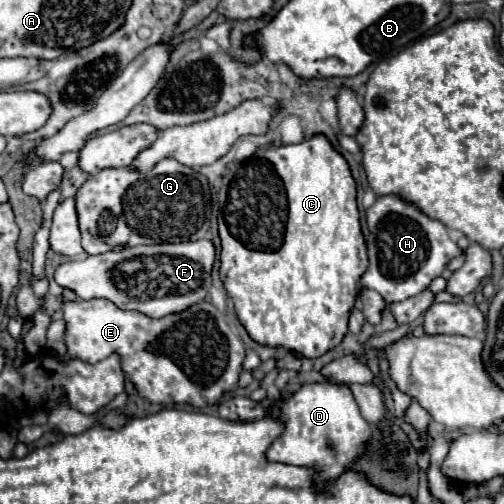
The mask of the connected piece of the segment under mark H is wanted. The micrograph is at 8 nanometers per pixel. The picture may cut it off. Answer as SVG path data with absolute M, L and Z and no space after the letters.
M398 194L378 196L366 212L366 224L370 230L366 238L370 264L360 282L364 288L376 290L388 304L426 290L428 284L442 274L446 262L460 254L458 244L452 242L442 222L428 218L418 206Z

